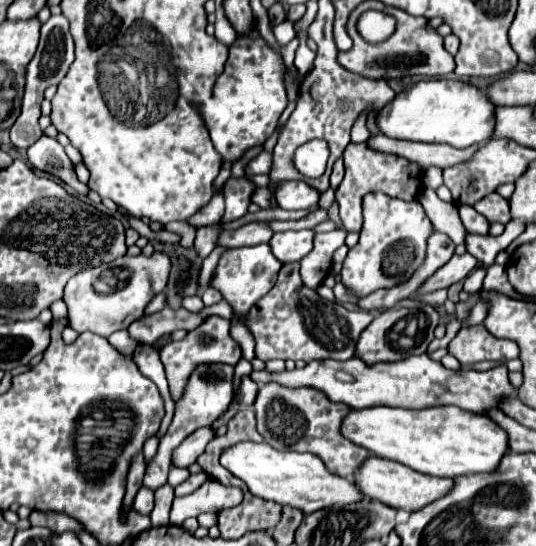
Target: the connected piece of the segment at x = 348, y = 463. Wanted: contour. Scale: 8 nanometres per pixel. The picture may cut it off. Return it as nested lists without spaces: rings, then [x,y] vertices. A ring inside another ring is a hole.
[[[268,382],[258,388],[258,396],[254,402],[258,432],[262,434],[264,442],[276,450],[294,450],[294,452],[312,452],[324,460],[324,464],[344,476],[354,478],[360,466],[368,460],[370,452],[354,442],[348,442],[340,434],[340,422],[344,422],[346,414],[354,408],[344,406],[344,402],[332,402],[320,394],[320,390],[300,388],[300,390],[286,390],[278,382]]]

